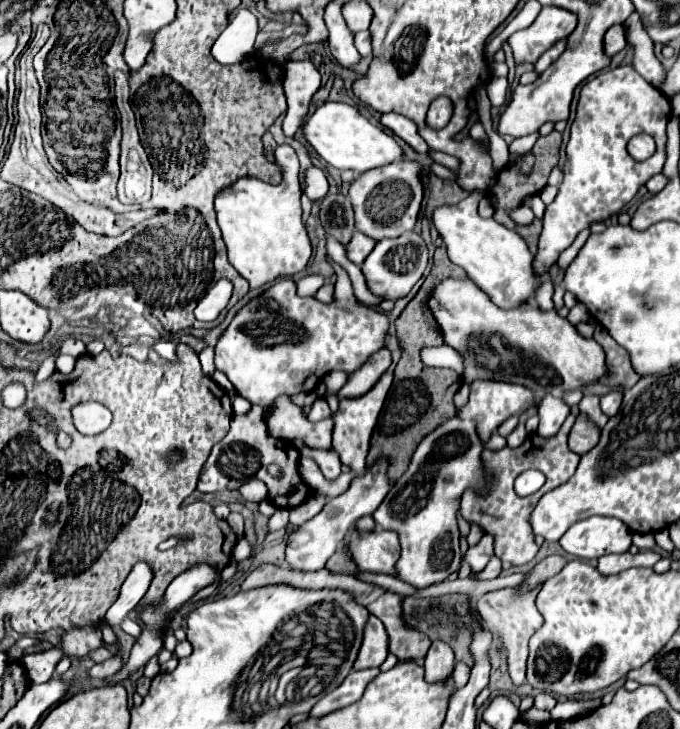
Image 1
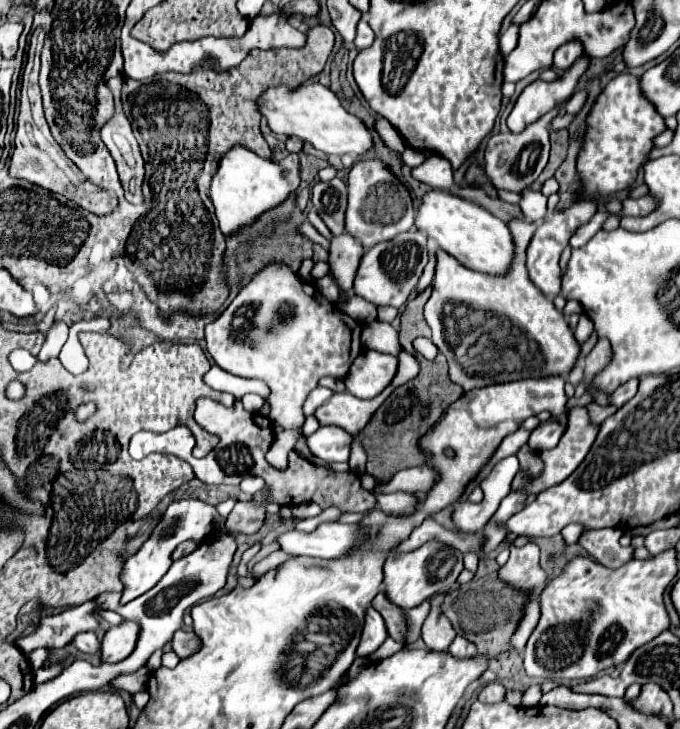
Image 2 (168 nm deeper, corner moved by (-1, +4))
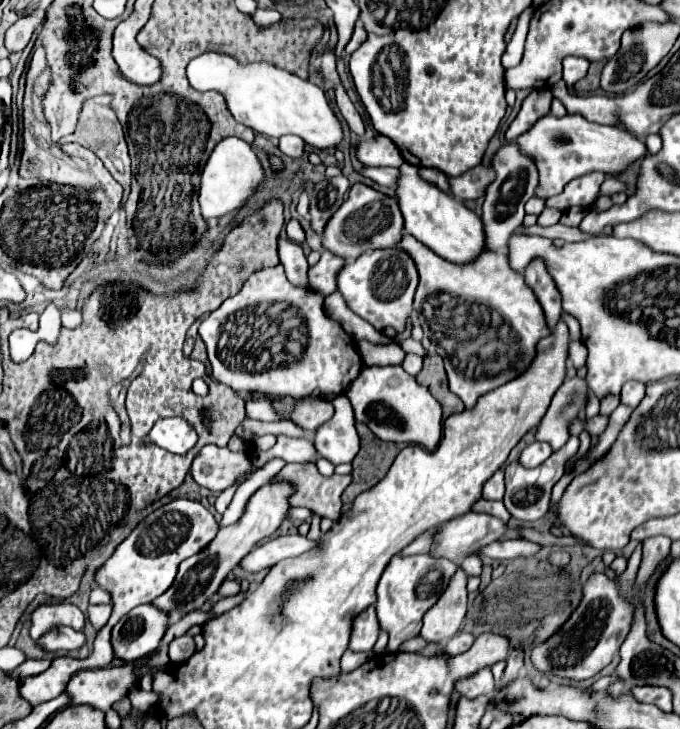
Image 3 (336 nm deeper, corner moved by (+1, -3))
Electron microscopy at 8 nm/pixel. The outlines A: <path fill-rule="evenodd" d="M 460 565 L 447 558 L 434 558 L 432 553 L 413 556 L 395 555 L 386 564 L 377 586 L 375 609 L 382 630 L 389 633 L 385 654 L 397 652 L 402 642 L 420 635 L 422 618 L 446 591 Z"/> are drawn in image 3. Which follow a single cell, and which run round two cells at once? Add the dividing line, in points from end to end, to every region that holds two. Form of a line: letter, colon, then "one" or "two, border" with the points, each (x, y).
A: one

